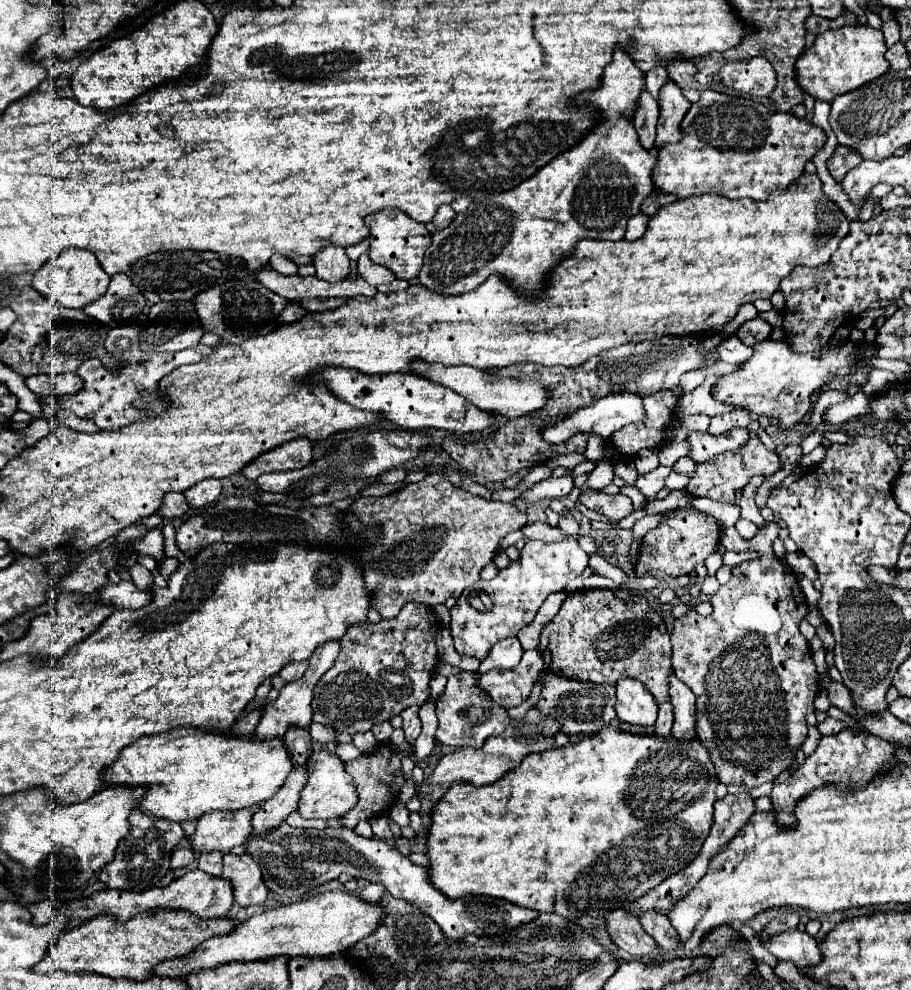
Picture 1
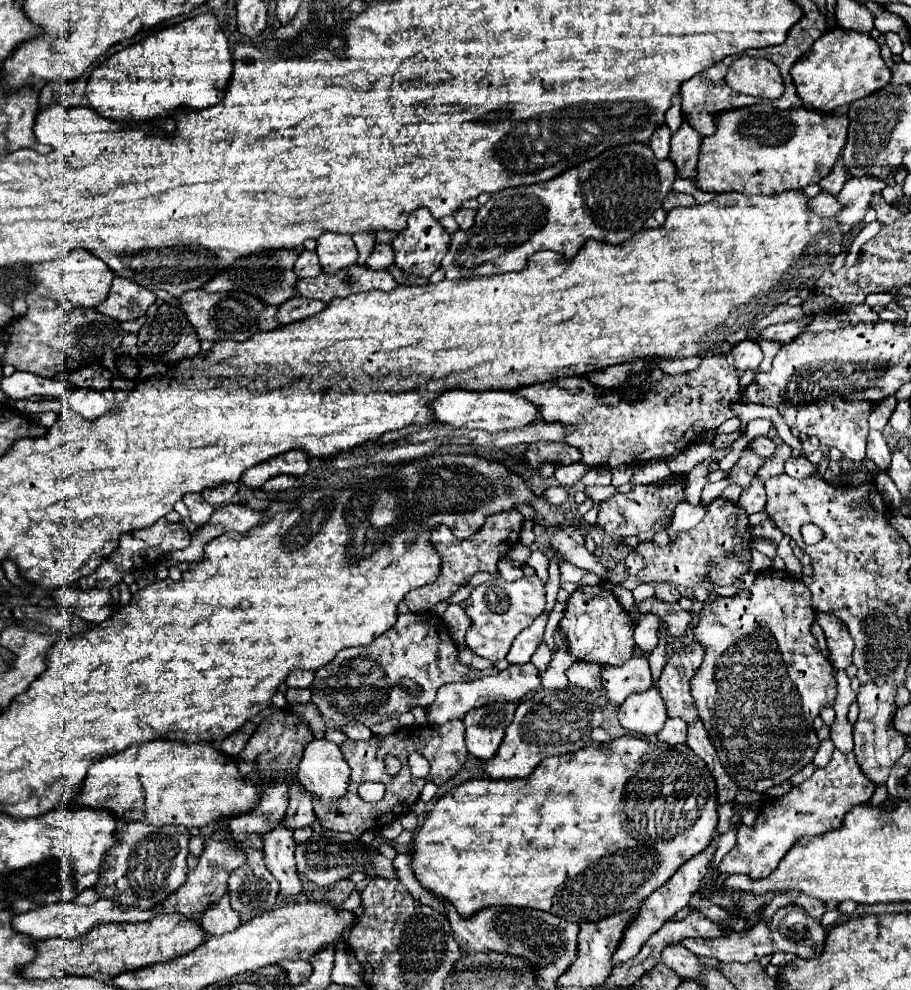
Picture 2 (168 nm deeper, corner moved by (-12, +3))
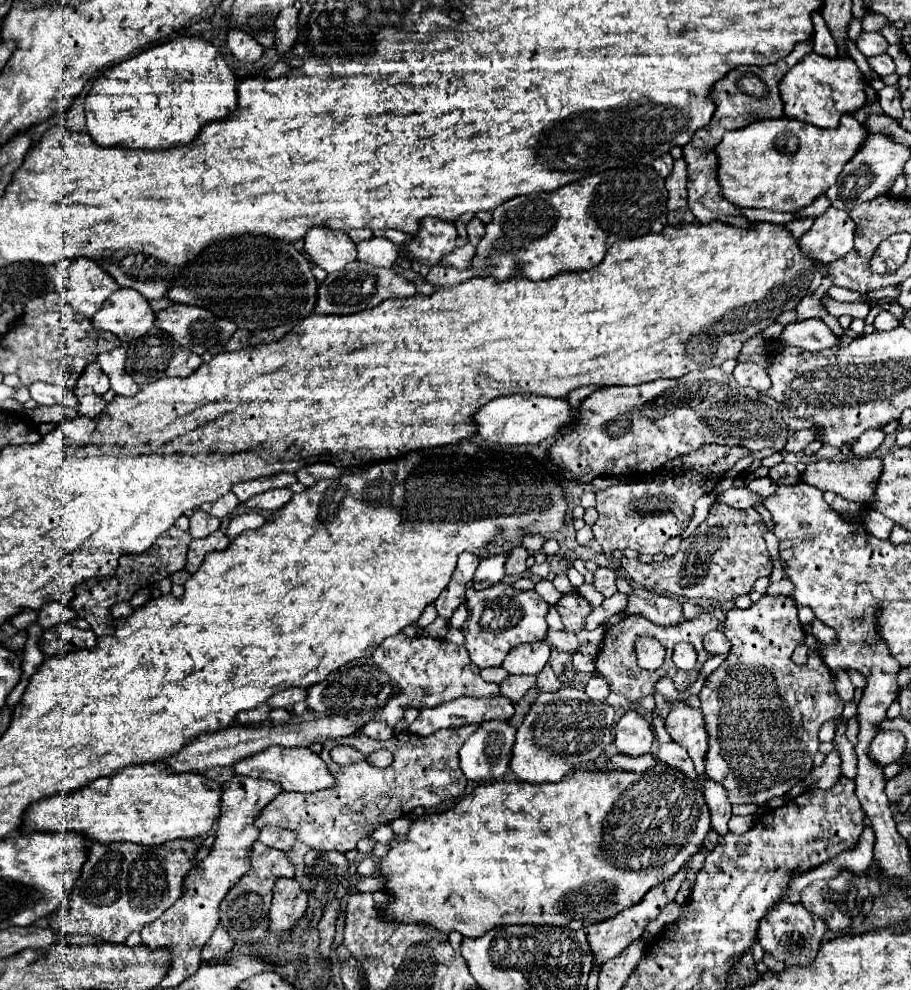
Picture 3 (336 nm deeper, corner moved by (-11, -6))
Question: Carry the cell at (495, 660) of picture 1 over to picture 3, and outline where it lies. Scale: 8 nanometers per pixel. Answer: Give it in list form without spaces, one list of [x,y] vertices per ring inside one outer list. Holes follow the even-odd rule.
[[[534,641],[532,645],[518,645],[504,659],[504,669],[512,675],[536,675],[548,663],[550,645],[546,641]]]

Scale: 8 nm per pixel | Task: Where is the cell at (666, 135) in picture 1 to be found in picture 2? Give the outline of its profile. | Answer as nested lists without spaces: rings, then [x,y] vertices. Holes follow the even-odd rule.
[[[683,120],[683,126],[671,138],[671,154],[669,154],[669,160],[675,164],[679,178],[695,180],[699,146],[701,146],[701,138]]]

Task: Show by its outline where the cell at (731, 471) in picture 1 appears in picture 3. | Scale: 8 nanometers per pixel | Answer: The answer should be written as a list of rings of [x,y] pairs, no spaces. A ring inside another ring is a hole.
[[[878,457],[860,459],[860,463],[856,465],[822,459],[812,461],[800,475],[800,481],[814,485],[822,491],[834,491],[836,495],[850,501],[870,503],[880,473],[882,473],[882,459]]]

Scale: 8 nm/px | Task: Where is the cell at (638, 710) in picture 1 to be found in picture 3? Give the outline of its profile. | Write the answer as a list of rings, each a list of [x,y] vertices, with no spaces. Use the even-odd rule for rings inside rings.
[[[628,711],[616,723],[616,747],[624,755],[646,755],[654,743],[654,731],[646,717],[636,711]]]

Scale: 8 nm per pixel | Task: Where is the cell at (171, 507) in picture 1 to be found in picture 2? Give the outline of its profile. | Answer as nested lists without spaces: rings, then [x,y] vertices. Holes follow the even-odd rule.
[[[193,494],[193,496],[185,496],[185,506],[191,510],[191,522],[195,526],[203,526],[209,522],[209,518],[213,516],[215,508],[211,504],[205,504],[201,494]]]

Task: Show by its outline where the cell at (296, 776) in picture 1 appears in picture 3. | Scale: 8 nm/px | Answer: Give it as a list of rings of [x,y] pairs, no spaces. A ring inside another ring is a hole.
[[[280,877],[274,885],[274,899],[270,905],[270,929],[274,933],[288,931],[306,911],[308,895],[298,881]]]

